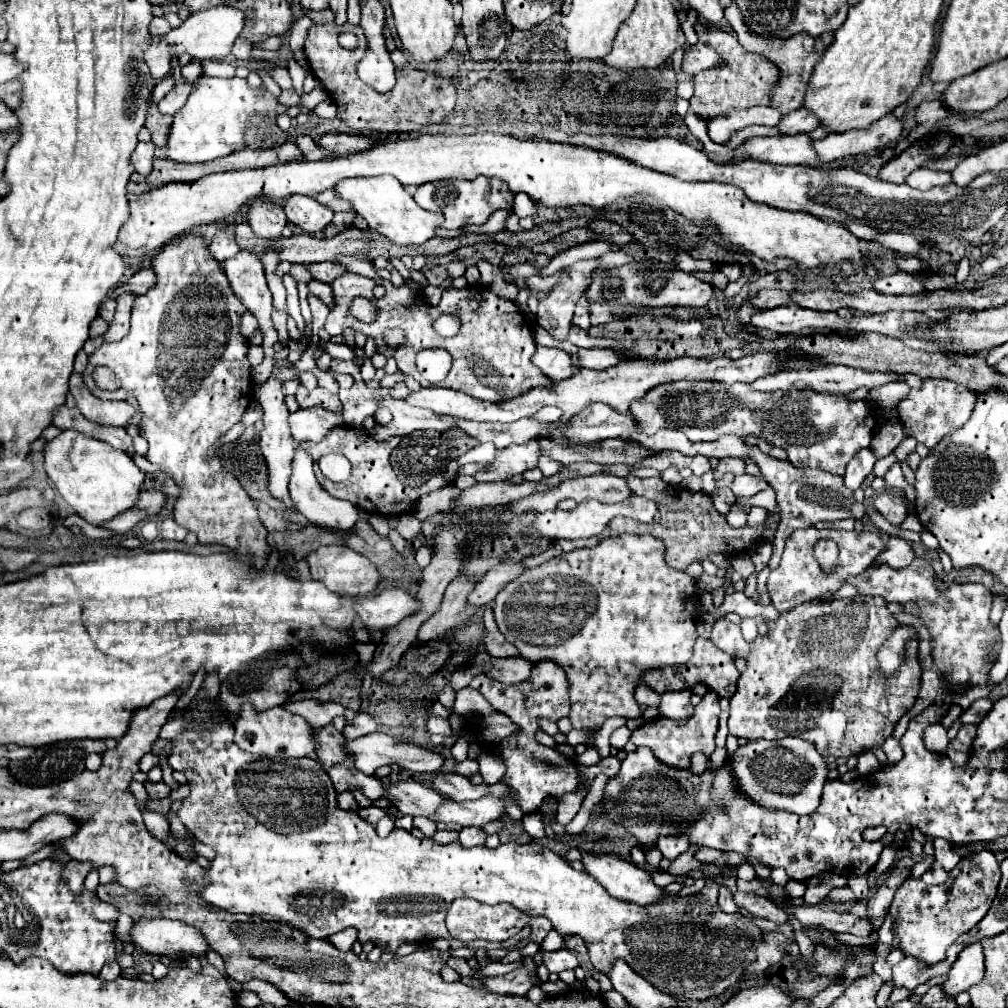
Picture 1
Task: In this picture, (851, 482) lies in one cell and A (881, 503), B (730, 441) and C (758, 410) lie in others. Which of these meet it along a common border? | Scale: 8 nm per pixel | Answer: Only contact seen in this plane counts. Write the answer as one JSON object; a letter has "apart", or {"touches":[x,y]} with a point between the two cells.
{"A":"apart","B":{"touches":[846,486]},"C":{"touches":[853,457]}}

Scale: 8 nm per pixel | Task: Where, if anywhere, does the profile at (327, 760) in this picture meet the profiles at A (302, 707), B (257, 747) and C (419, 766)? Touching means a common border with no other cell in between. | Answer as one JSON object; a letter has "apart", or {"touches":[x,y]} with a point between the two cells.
{"A":{"touches":[323,727]},"B":{"touches":[316,741]},"C":{"touches":[350,753]}}

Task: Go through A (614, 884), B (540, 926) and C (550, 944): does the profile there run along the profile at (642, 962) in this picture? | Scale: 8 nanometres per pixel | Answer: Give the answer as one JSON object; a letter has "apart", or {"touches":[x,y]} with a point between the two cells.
{"A":{"touches":[618,898]},"B":{"touches":[546,917]},"C":{"touches":[558,932]}}

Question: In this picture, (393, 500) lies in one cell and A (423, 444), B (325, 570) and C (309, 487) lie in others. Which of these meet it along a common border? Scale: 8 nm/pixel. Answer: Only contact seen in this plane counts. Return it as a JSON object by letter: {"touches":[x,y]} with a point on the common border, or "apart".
{"A":{"touches":[400,477]},"B":"apart","C":{"touches":[319,482]}}

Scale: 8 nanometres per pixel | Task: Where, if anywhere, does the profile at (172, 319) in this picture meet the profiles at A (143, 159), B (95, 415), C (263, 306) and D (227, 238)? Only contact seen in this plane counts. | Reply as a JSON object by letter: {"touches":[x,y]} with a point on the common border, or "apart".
{"A":"apart","B":{"touches":[87,387]},"C":{"touches":[231,289]},"D":{"touches":[212,256]}}

